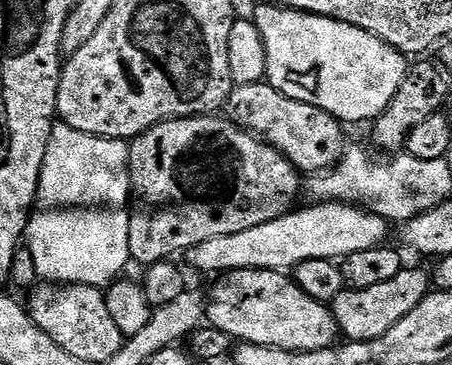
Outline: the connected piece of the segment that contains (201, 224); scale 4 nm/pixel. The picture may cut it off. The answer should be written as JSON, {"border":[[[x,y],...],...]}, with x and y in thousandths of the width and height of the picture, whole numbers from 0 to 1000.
{"border":[[[498,315],[383,321],[294,378],[285,403],[292,548],[283,677],[290,712],[308,729],[374,712],[385,693],[407,693],[478,644],[522,644],[575,622],[575,611],[602,611],[602,600],[619,600],[653,570],[664,477],[650,449]]]}

